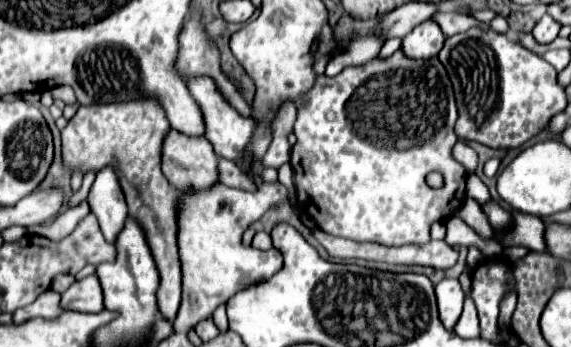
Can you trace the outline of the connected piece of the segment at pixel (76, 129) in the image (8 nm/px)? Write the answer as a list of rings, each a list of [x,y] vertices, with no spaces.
[[[138,100],[138,102],[126,102],[126,104],[96,104],[96,106],[80,106],[78,112],[74,114],[72,120],[68,120],[66,128],[62,130],[62,164],[68,172],[98,172],[104,166],[114,164],[118,170],[118,182],[120,188],[126,196],[130,216],[136,216],[136,222],[144,228],[144,234],[148,236],[148,244],[152,248],[152,258],[156,260],[156,268],[160,272],[160,288],[156,292],[158,296],[158,310],[166,320],[174,320],[178,306],[180,306],[180,286],[182,286],[182,276],[180,276],[180,262],[178,262],[178,252],[176,252],[176,206],[180,200],[180,192],[176,192],[168,180],[164,178],[160,170],[160,150],[162,150],[162,140],[166,132],[170,130],[170,124],[164,116],[162,106],[156,100]]]

